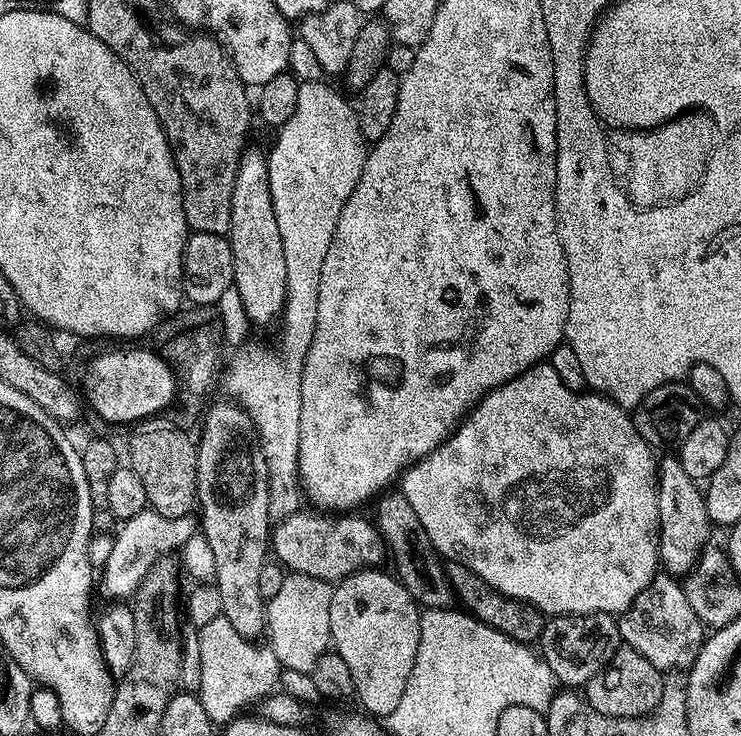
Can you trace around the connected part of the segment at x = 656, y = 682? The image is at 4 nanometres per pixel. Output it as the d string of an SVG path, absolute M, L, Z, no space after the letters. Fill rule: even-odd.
M621 646L610 658L606 665L594 678L590 678L586 685L587 705L603 716L612 716L617 720L637 720L649 716L662 702L664 682L666 676L661 669L654 666L654 662L642 658L638 650Z

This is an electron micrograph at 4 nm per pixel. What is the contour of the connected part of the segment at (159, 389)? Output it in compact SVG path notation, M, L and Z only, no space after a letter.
M128 348L125 352L104 352L94 357L84 372L84 396L86 404L88 399L102 419L112 424L132 424L167 409L177 399L176 373L159 351Z

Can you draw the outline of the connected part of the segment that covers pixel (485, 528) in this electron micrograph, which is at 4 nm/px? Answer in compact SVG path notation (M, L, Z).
M541 362L535 364L532 368L527 368L525 372L518 374L510 382L498 386L493 392L488 392L486 395L481 396L479 404L468 413L460 427L457 428L447 440L439 444L427 458L416 461L411 468L403 473L402 491L404 497L410 502L410 506L414 506L414 514L418 514L418 522L422 522L422 530L426 530L426 534L430 534L430 542L436 547L441 557L443 557L445 561L453 564L461 564L470 570L474 570L474 574L478 574L488 585L502 594L506 594L510 598L521 600L530 606L534 606L548 618L554 616L577 616L578 614L590 614L591 612L622 614L631 606L634 602L634 598L638 598L638 594L642 594L642 590L646 590L646 586L650 586L650 582L658 575L658 561L660 558L660 550L658 547L658 541L660 539L660 515L658 514L659 490L656 485L658 460L657 457L654 458L652 456L655 456L654 450L644 441L642 434L638 434L629 409L624 408L621 404L615 404L613 400L609 400L608 397L599 395L591 390L575 392L566 386L562 386L562 378L558 378L558 374L553 370L551 363Z

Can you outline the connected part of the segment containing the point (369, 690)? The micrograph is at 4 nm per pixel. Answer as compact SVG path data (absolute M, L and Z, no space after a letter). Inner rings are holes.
M379 567L363 568L344 577L332 589L330 598L331 647L346 661L354 677L354 696L360 699L365 713L373 718L386 718L398 707L402 694L406 694L406 682L414 670L414 658L420 641L421 605L408 593L406 586L391 571L380 572Z

